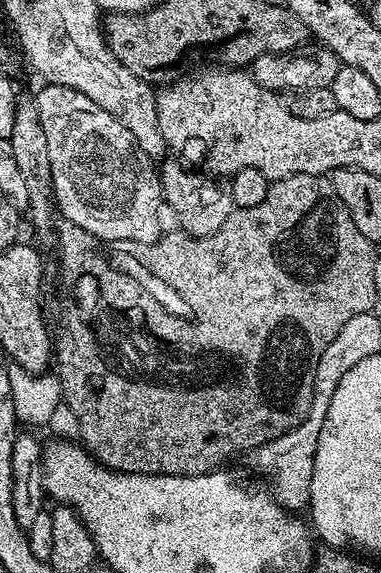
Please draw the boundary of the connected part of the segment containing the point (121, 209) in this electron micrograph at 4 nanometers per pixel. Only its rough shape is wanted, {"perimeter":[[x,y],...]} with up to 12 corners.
{"perimeter":[[70,86],[34,99],[59,215],[105,242],[162,234],[134,134]]}

